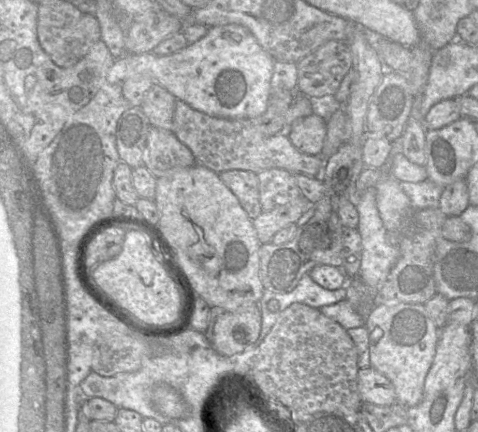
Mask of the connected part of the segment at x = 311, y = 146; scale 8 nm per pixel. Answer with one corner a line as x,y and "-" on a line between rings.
328,111
299,118
286,130
294,147
302,153
320,156
327,135

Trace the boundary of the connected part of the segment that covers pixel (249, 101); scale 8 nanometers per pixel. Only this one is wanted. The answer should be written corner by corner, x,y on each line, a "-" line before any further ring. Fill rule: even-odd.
227,24
210,27
201,39
170,55
160,56
153,52
124,54
116,59
110,68
106,83
122,84
132,76
148,75
154,83
164,87
177,100
207,115
231,119
259,118
270,103
274,64
275,60
259,45
247,28
238,24

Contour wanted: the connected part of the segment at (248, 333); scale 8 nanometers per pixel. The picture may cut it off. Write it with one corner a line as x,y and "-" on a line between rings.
242,304
234,309
211,307
205,336
219,354
232,356
256,342
261,323
259,304

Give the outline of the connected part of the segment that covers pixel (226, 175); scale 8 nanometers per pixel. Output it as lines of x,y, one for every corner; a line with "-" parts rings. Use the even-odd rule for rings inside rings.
228,170
219,173
222,182
237,197
251,220
262,213
259,196
259,179
256,173
245,170

